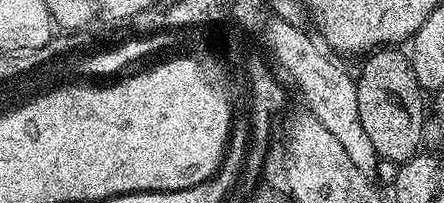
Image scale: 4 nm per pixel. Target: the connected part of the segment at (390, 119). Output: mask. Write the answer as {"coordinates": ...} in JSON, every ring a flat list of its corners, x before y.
{"coordinates":[[395,46,381,47,371,52,364,61,364,68,361,69,356,79,358,117,362,117,362,129,366,129,366,137,370,137,376,154,381,160,388,160,397,165,405,163,407,159,413,159,422,147,422,127,426,118,425,92,420,82,414,77,411,58,405,52,403,55]]}

